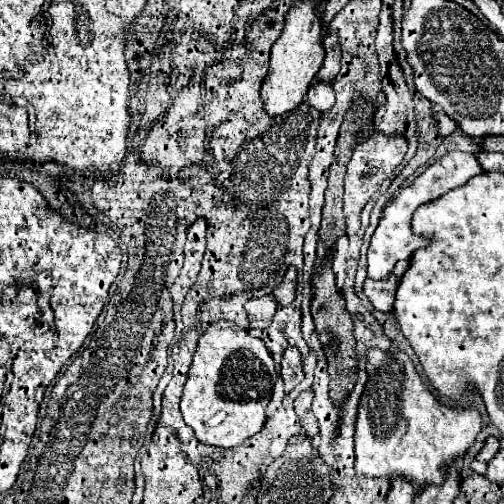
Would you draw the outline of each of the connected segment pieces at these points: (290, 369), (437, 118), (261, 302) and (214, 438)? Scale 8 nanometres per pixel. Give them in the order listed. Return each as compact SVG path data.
M296 346L286 348L282 354L282 362L280 362L280 376L284 380L284 392L288 394L296 384L300 384L304 380L304 372L302 372L302 354Z
M432 112L432 120L442 136L448 136L456 130L456 122L452 122L444 112Z
M262 296L262 298L254 298L248 300L244 304L246 312L248 312L248 324L250 328L268 328L272 322L272 316L276 312L276 300L272 296Z
M226 320L214 322L198 340L198 348L194 352L188 380L184 384L184 394L180 400L184 422L194 430L196 438L202 444L214 444L220 448L238 446L262 430L266 422L266 406L272 398L276 380L278 380L278 374L276 374L272 356L260 338L250 336L238 324L232 324Z

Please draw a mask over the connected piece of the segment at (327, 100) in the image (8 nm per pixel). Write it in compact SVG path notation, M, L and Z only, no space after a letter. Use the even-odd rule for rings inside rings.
M314 82L308 90L308 96L306 96L306 102L310 108L318 110L318 112L326 112L334 106L334 92L332 92L332 86L326 84L326 82Z

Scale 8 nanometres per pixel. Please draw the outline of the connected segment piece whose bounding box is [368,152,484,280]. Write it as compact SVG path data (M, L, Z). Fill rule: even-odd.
M446 152L442 158L434 160L424 170L424 174L420 174L406 190L402 190L390 202L390 206L384 210L384 216L382 216L382 220L380 220L380 224L378 224L372 240L370 240L370 246L368 246L368 278L370 280L386 280L398 260L410 258L412 256L412 250L416 250L418 246L424 246L426 240L410 232L412 214L414 214L414 210L420 204L430 202L430 200L446 194L448 190L466 184L472 176L482 174L482 172L484 172L484 168L476 160L476 156L474 154L468 154L468 152Z

